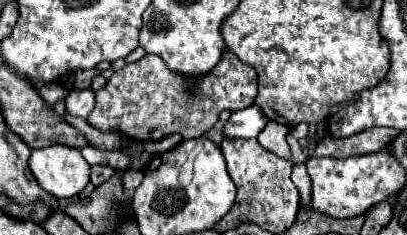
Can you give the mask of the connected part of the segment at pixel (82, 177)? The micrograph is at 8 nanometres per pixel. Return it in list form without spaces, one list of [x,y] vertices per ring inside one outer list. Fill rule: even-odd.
[[[64,144],[32,150],[28,166],[42,190],[54,198],[72,198],[80,194],[90,180],[90,164],[76,148]]]

